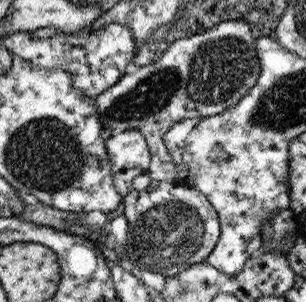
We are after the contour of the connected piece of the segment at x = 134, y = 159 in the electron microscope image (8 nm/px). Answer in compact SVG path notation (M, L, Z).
M135 128L113 134L105 145L117 191L125 197L132 190L133 179L146 173L150 166L149 146L143 134Z

